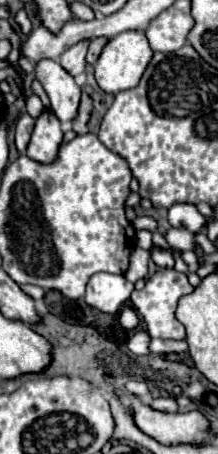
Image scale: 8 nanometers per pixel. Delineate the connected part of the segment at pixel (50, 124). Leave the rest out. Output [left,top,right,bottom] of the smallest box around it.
[26,112,64,164]

